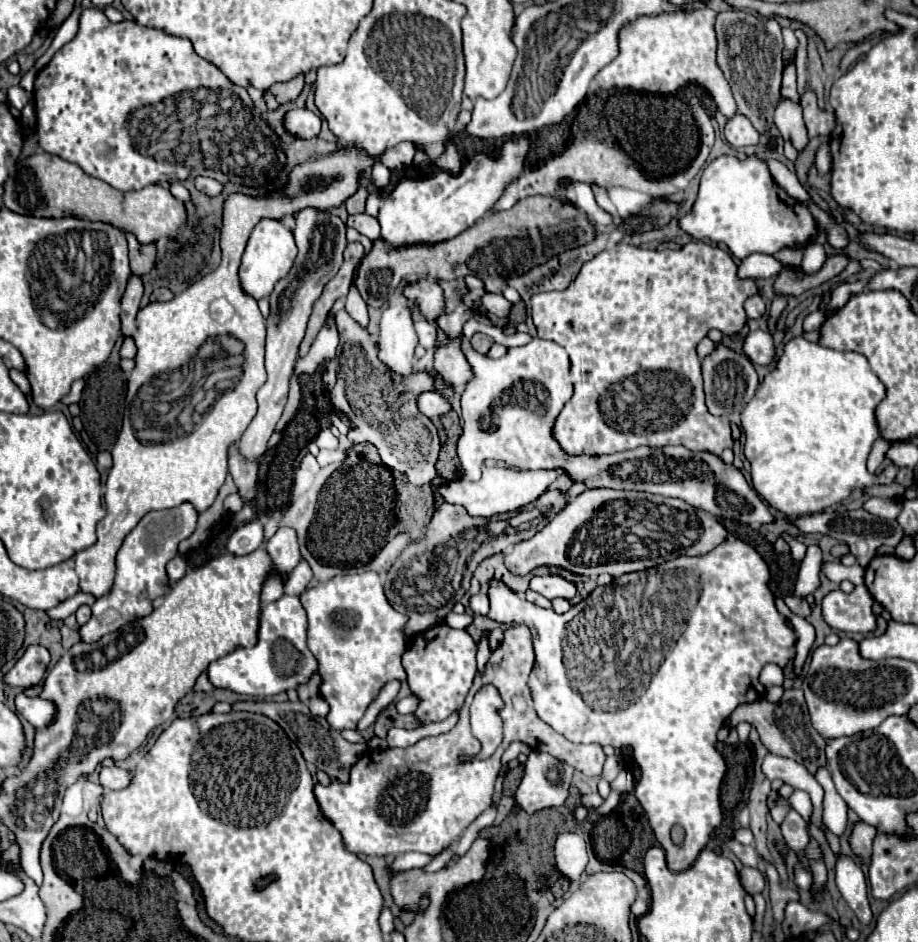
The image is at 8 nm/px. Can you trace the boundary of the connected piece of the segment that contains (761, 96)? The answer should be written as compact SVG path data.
M721 12L717 26L717 62L731 84L733 96L743 116L751 120L755 130L769 134L773 126L773 110L779 102L781 90L781 52L783 38L777 20L759 18L755 12Z

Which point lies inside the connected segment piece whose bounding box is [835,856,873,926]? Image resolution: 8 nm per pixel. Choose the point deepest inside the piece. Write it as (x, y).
(851, 882)

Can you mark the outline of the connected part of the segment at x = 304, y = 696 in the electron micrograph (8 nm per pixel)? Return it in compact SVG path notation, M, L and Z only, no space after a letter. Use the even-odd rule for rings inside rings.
M317 674L317 676L313 676L307 684L303 684L303 686L299 686L299 688L297 688L299 698L301 698L303 702L307 702L309 698L319 696L319 686L321 686L321 676Z

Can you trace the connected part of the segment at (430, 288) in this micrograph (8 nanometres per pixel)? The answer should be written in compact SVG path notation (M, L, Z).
M417 280L411 286L407 286L405 296L421 308L421 312L427 316L431 324L435 324L435 318L443 314L443 292L437 282L431 280Z

